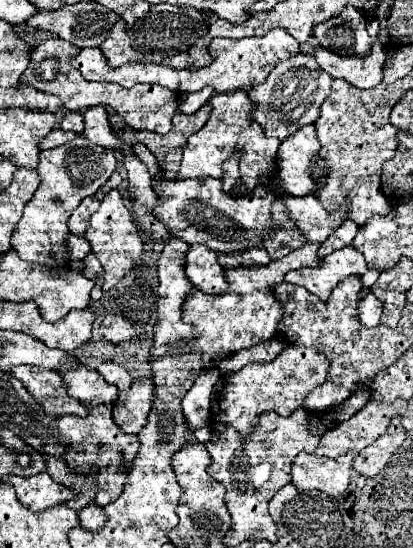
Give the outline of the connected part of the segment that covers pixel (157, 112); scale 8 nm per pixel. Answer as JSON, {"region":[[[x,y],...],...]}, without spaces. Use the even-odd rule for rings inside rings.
{"region":[[[48,39],[36,45],[36,51],[32,51],[32,67],[24,71],[24,79],[20,83],[26,83],[36,87],[38,91],[48,91],[52,95],[58,95],[62,99],[62,105],[70,111],[84,113],[86,107],[92,105],[106,105],[112,107],[126,125],[142,131],[156,131],[156,133],[168,133],[172,127],[172,117],[178,113],[178,95],[168,91],[166,87],[156,85],[134,85],[132,89],[124,89],[116,83],[96,83],[86,81],[80,71],[70,67],[70,61],[80,53],[78,47],[72,47],[72,43],[64,39]]]}

